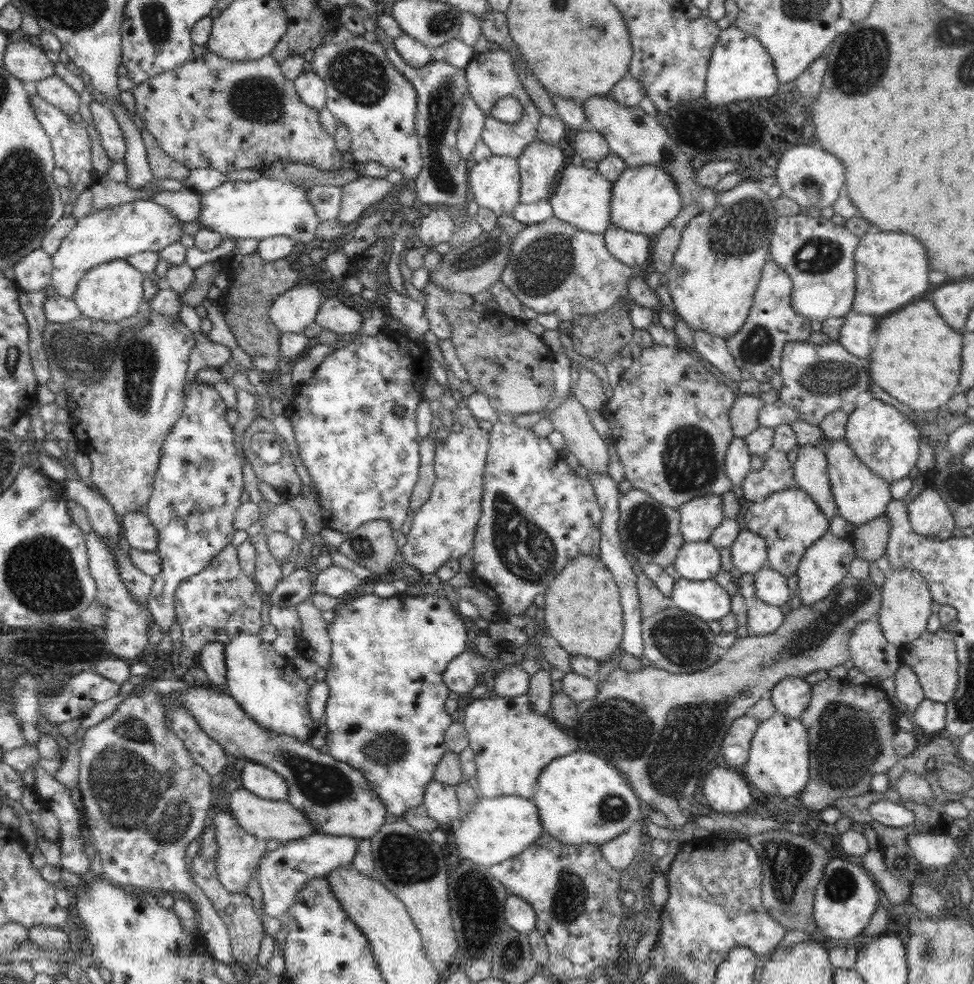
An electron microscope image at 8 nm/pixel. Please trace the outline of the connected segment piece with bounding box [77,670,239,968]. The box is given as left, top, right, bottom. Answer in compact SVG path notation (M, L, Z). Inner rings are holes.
M156 670L146 674L142 681L142 691L122 701L110 718L88 728L80 742L80 764L78 788L82 793L83 817L85 827L90 830L93 846L100 852L103 874L118 888L131 889L136 892L148 892L154 895L188 894L195 906L202 913L196 933L202 938L212 958L222 960L230 968L231 962L239 964L232 956L230 936L214 905L191 879L190 861L186 857L186 847L192 840L201 836L206 826L206 816L211 807L211 776L193 758L184 742L166 726L164 706L161 695L152 690L158 684Z

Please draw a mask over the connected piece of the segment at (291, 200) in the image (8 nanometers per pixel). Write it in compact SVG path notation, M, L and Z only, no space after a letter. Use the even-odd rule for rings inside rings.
M263 176L253 182L227 181L214 190L198 192L202 201L198 221L203 229L218 232L224 239L256 239L260 242L272 236L288 236L302 247L309 248L316 244L315 233L321 220L316 216L314 205L308 202L308 190L306 184Z

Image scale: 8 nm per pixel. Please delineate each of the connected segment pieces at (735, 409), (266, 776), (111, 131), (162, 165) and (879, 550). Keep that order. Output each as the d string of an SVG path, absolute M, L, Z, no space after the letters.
M759 391L756 395L745 393L742 396L735 397L734 404L729 412L734 437L745 438L759 427L758 412L764 406L760 393Z
M247 761L241 771L242 786L260 798L286 801L288 785L284 777L271 768Z
M96 101L89 105L88 110L92 112L90 120L95 125L101 146L111 162L118 163L125 159L126 142L114 112L106 105Z
M142 130L140 132L147 151L149 168L155 179L174 179L184 182L191 170L184 166L184 164L168 156L148 130Z
M882 513L873 521L856 526L850 534L856 547L856 557L872 562L883 556L888 544L889 525L888 515Z

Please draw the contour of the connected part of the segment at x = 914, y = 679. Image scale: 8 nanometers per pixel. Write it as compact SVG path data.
M900 664L894 678L895 696L901 702L901 713L911 716L919 704L925 699L922 685L918 683L918 675L912 671L910 665Z

